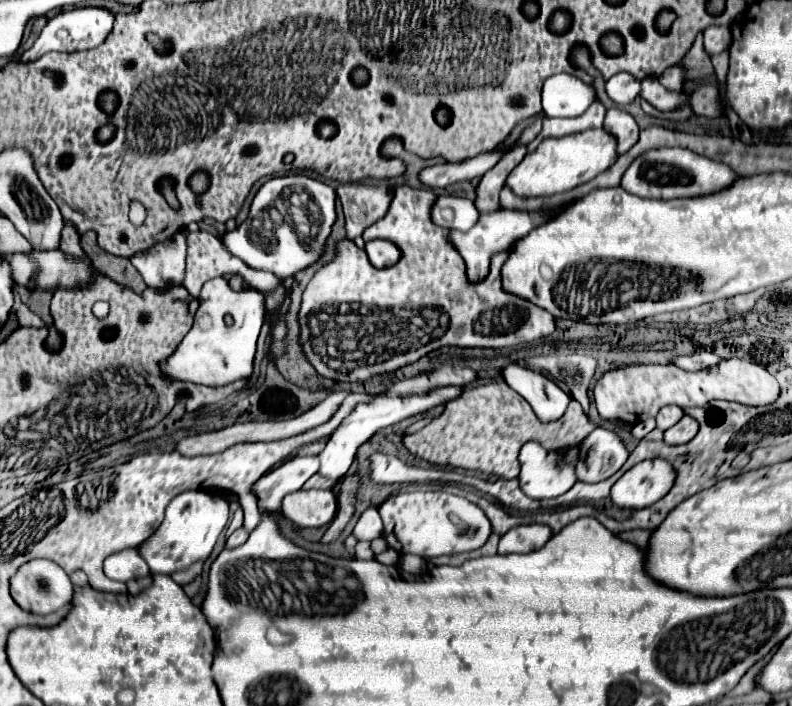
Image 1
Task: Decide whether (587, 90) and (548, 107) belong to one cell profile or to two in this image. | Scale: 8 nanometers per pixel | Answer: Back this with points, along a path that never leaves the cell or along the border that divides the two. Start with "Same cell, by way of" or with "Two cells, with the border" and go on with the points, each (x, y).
Same cell, by way of (550, 105)

